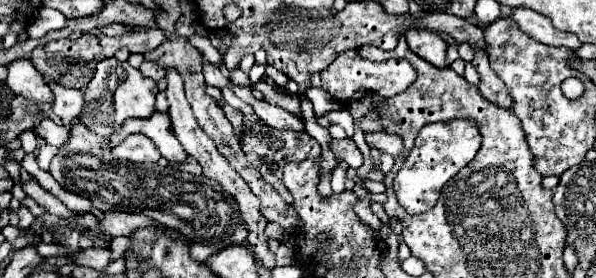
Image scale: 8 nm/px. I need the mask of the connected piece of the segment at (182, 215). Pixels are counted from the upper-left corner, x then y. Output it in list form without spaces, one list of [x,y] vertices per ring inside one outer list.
[[[74,123],[68,141],[58,149],[48,171],[66,191],[92,201],[92,205],[102,211],[142,213],[178,231],[186,239],[208,247],[224,249],[246,243],[248,229],[238,211],[238,203],[220,187],[218,181],[204,175],[194,177],[186,171],[162,169],[156,163],[134,165],[130,161],[116,159],[110,155],[110,149],[112,147],[106,139],[94,135],[84,125]]]

